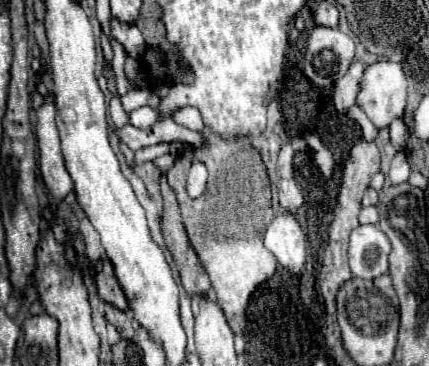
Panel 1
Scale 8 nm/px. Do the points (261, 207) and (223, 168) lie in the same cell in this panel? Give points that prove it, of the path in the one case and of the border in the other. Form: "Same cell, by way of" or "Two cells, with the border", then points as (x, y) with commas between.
Same cell, by way of (241, 189)

